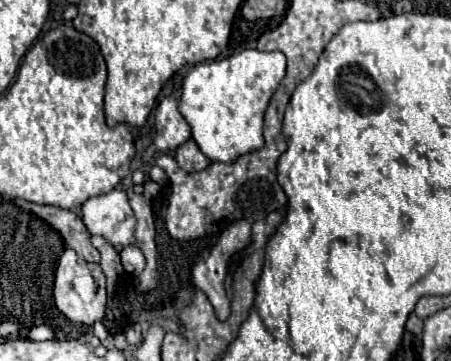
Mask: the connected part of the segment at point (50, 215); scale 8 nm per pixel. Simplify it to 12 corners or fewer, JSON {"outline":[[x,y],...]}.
{"outline":[[24,202],[64,238],[80,258],[100,262],[90,234],[80,216],[56,206]]}

